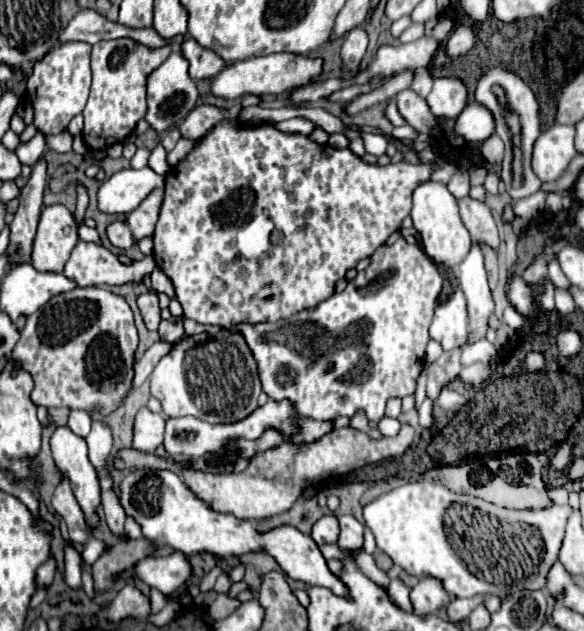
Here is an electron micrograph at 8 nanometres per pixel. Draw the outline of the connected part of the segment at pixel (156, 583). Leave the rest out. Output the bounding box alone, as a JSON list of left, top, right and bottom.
[133,552,193,594]

